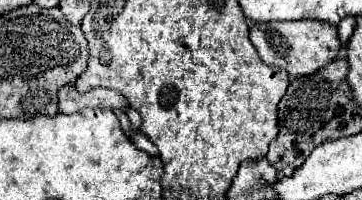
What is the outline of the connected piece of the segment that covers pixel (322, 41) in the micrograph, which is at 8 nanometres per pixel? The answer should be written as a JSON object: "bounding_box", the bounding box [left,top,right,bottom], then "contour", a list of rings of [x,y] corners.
{"bounding_box":[249,21,341,79],"contour":[[[317,21],[253,23],[251,31],[249,31],[249,39],[255,45],[259,57],[267,65],[285,69],[291,79],[319,71],[323,65],[331,63],[341,51],[341,45],[337,39],[337,29],[331,29],[331,25],[319,25]]]}

